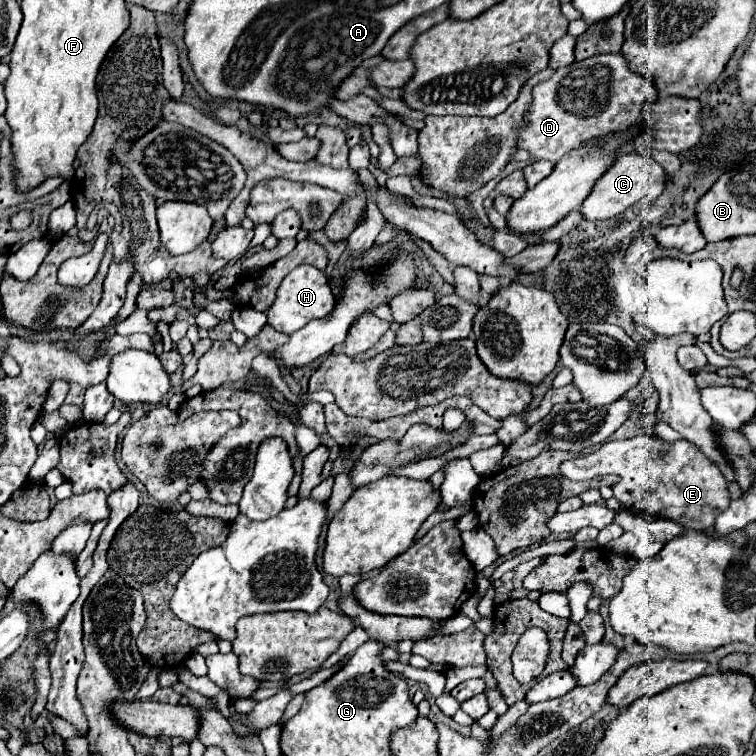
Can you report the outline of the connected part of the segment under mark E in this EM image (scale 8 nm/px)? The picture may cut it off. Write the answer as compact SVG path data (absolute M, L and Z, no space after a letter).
M645 435L625 441L607 441L591 455L565 461L561 471L571 481L587 481L607 475L603 471L615 471L621 479L613 485L613 493L629 511L643 513L653 509L655 519L673 519L695 531L711 529L717 515L731 503L727 481L719 475L719 469L713 463L707 463L707 459L699 455L699 449L685 439L671 443L671 451L663 457L659 457L657 451L651 451L651 439Z

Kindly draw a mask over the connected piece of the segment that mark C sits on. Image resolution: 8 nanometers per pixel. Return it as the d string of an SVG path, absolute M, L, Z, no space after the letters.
M635 153L621 155L595 181L595 185L593 185L591 193L587 195L587 199L583 201L579 213L587 221L601 221L601 219L617 217L619 213L623 213L627 207L635 205L643 197L657 199L661 195L661 191L665 189L665 183L667 183L667 175L665 175L665 171L657 163L653 163L649 159L643 159L641 155L635 155Z

